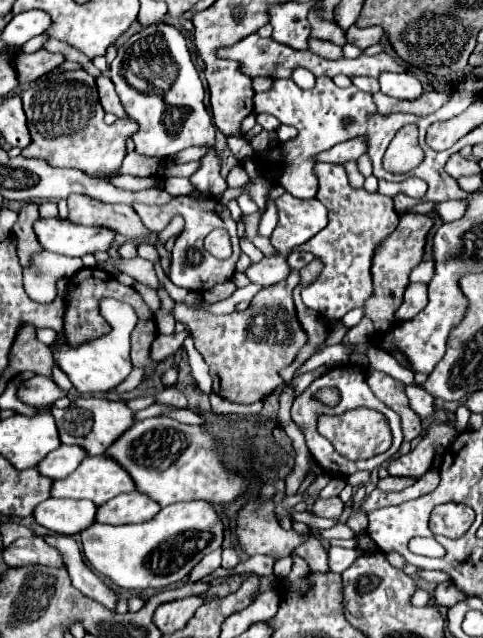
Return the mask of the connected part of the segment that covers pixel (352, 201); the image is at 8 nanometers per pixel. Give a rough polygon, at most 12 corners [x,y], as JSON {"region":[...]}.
{"region":[[317,162],[329,224],[294,249],[323,262],[307,308],[341,320],[371,296],[371,256],[397,228],[391,198]]}

